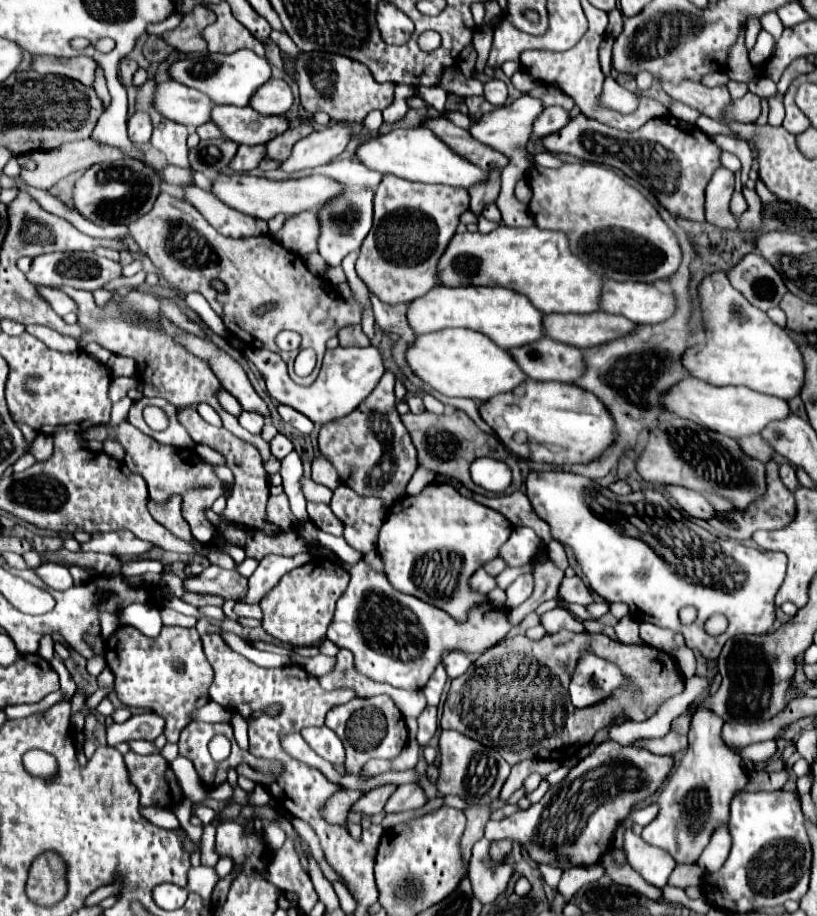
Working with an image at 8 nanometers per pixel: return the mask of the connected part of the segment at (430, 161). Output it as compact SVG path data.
M417 126L409 130L391 130L385 136L369 138L357 150L359 160L381 174L395 174L399 178L407 178L413 182L425 184L447 184L459 188L471 188L475 184L483 184L489 180L489 172L469 162L467 158L453 152L429 126Z

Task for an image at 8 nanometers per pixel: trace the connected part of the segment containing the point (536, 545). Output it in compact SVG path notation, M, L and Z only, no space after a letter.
M515 528L499 556L507 562L507 566L523 566L541 550L545 550L545 546L531 528Z

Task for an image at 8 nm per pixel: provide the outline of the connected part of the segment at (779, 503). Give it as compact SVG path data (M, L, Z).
M771 460L767 462L767 494L761 502L757 504L751 504L745 512L735 512L731 520L719 520L719 518L713 518L713 520L707 520L709 526L713 526L717 530L717 534L721 538L735 538L735 540L749 540L751 534L755 530L781 530L781 528L787 528L789 522L795 518L795 512L797 512L797 506L795 506L795 496L791 490L787 490L779 476L777 476L777 462Z

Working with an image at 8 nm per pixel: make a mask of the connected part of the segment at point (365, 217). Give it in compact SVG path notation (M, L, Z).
M349 188L337 204L329 204L325 212L319 212L321 236L319 236L319 254L329 266L339 266L349 252L357 252L371 230L373 220L373 190L371 188Z

